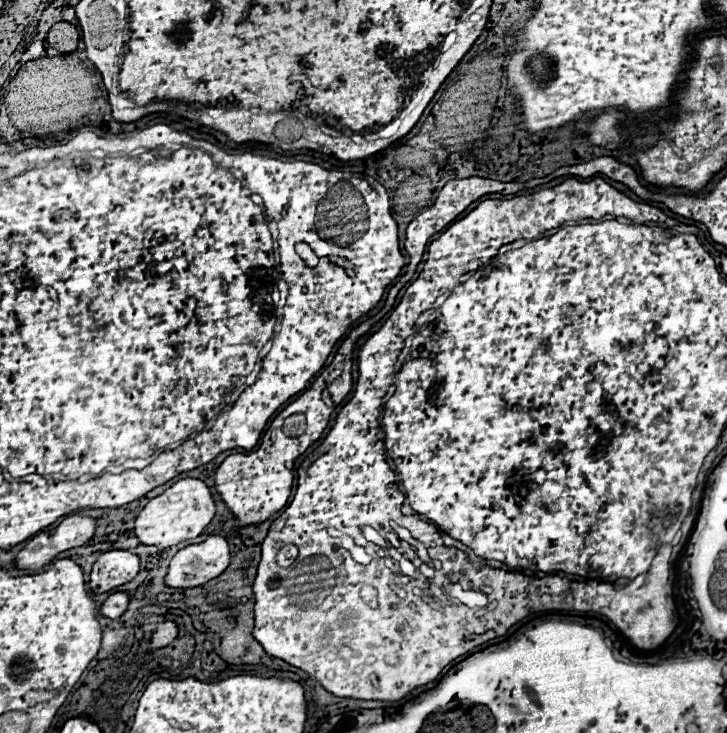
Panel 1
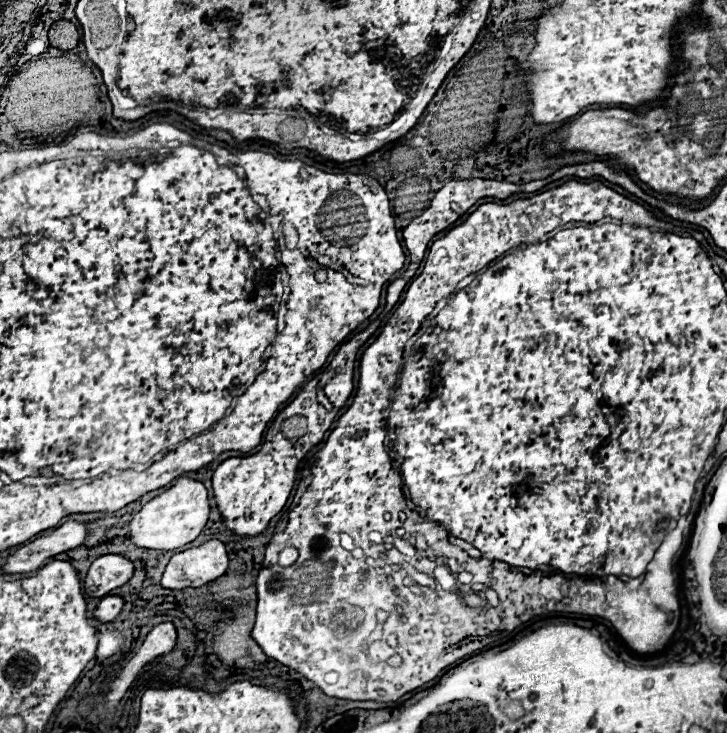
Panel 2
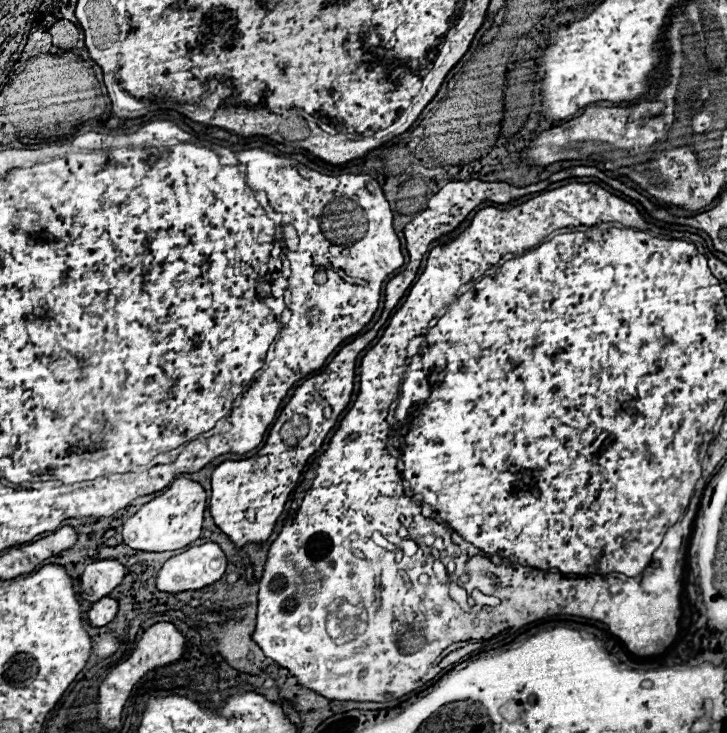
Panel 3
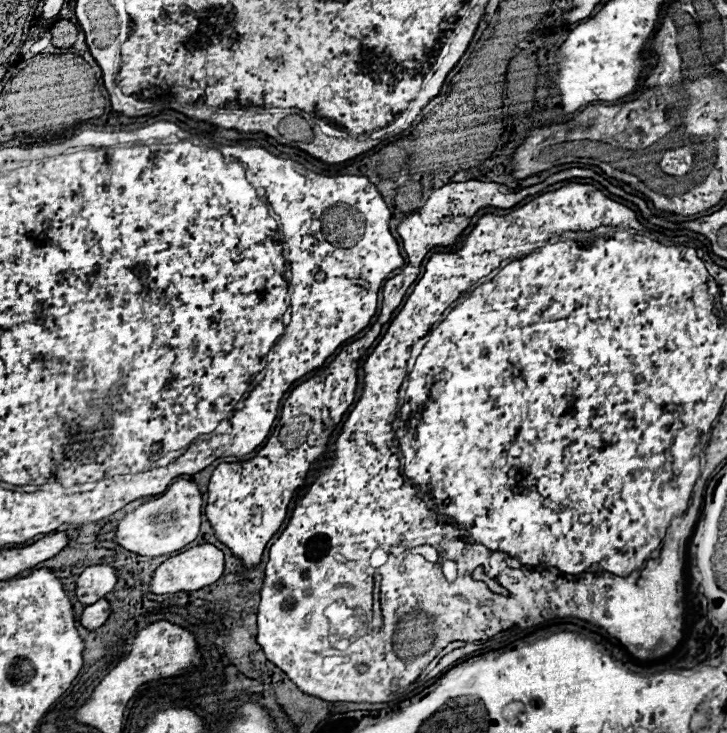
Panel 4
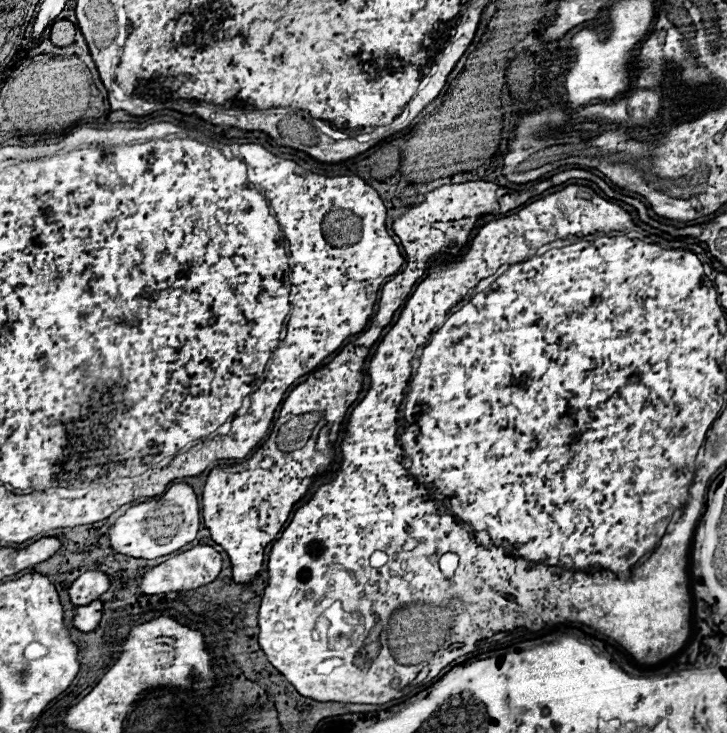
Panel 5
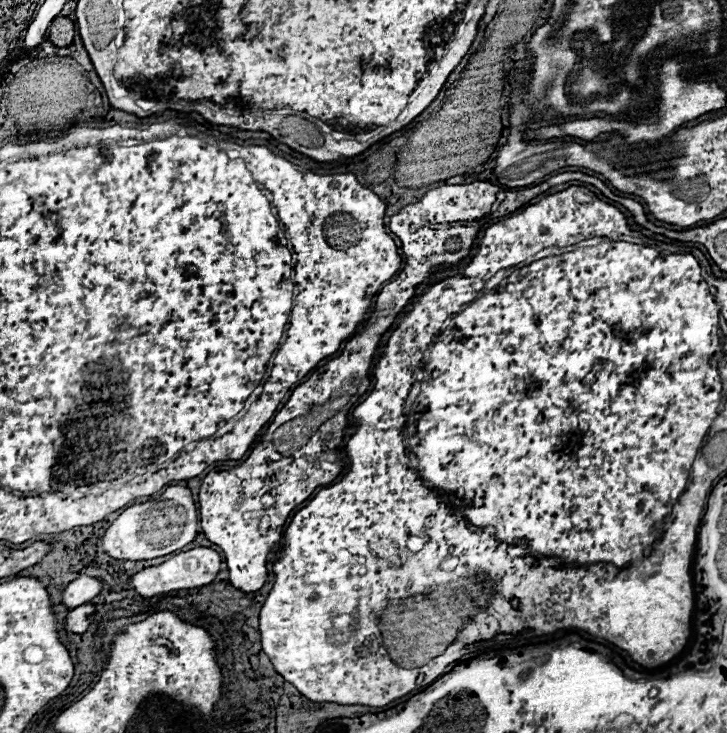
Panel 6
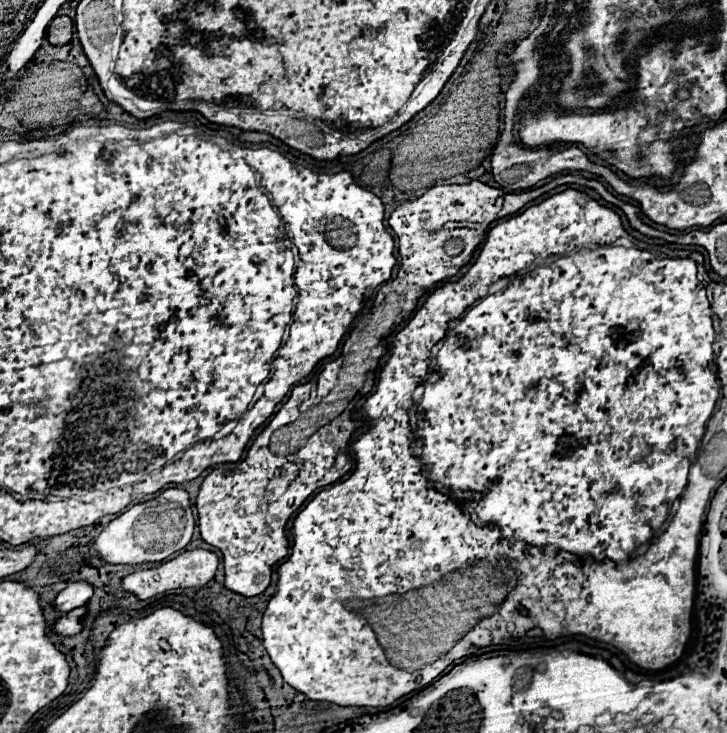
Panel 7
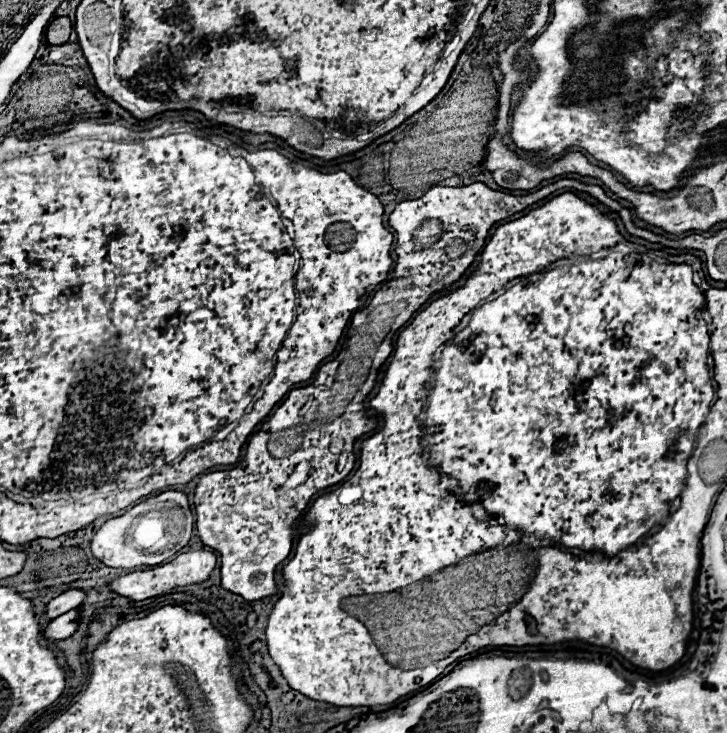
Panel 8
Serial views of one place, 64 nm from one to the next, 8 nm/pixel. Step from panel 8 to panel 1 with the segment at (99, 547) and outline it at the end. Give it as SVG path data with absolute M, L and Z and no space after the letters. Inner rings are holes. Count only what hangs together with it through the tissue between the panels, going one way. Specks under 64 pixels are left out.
M184 478L184 480L178 480L174 486L170 486L166 492L162 492L160 496L152 498L142 508L142 512L134 520L134 536L140 540L140 544L158 546L164 550L164 548L176 546L184 540L200 536L202 530L214 518L214 512L216 512L216 506L214 506L210 488L202 480Z

